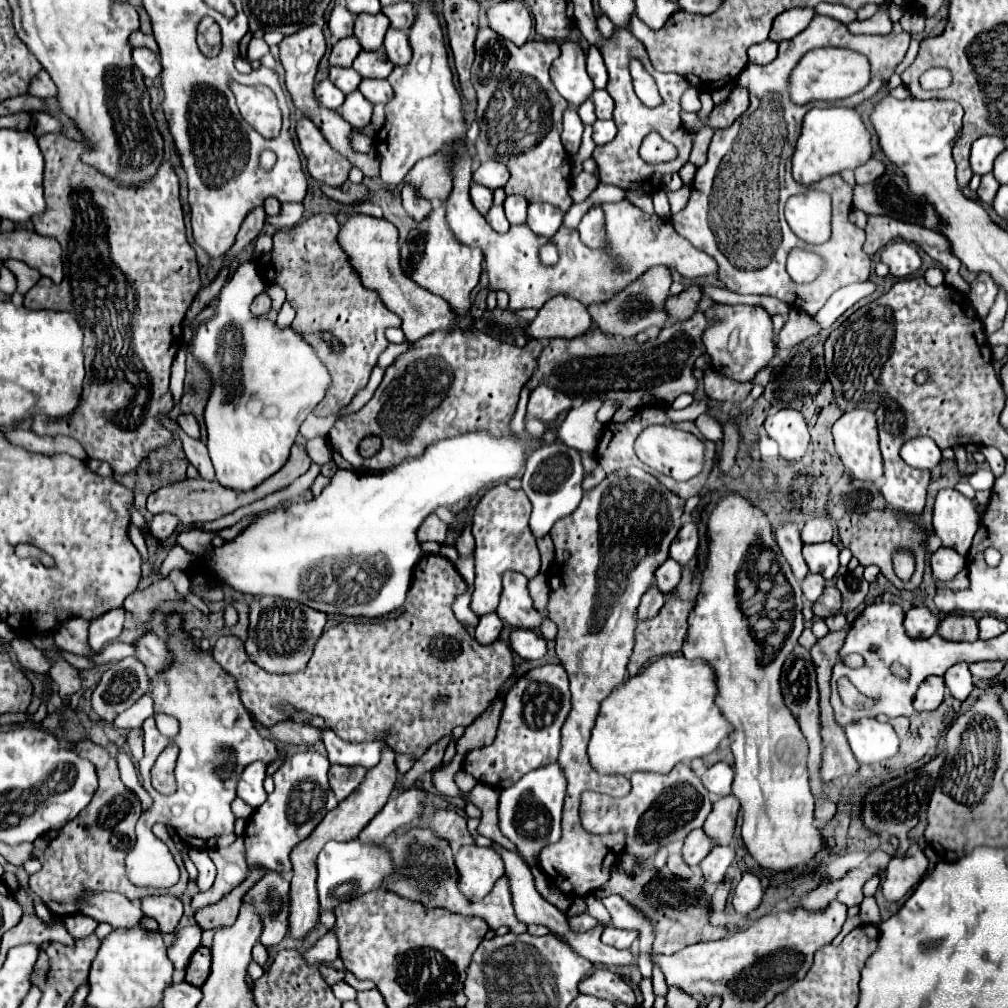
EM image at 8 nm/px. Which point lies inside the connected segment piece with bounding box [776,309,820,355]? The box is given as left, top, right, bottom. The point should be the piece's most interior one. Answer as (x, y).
(799, 326)

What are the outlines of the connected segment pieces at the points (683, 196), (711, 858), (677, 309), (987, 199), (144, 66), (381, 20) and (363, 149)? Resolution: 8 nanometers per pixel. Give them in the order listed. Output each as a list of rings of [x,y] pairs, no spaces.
[[[684,185],[682,189],[678,189],[678,191],[674,191],[674,193],[668,193],[672,213],[682,211],[682,209],[686,207],[686,203],[688,203],[688,197],[690,197],[690,187],[688,187],[688,185]]]
[[[714,845],[708,857],[700,863],[704,879],[708,883],[720,883],[728,871],[728,867],[734,863],[736,851],[732,845]]]
[[[692,285],[684,289],[680,295],[670,295],[668,303],[664,303],[664,311],[668,311],[668,317],[676,317],[684,321],[684,319],[690,319],[698,311],[700,299],[702,299],[700,287]]]
[[[992,173],[988,175],[982,175],[982,183],[978,187],[978,197],[980,201],[984,203],[994,203],[994,197],[996,197],[996,191],[998,191],[1000,183],[996,181],[996,177]]]
[[[134,49],[132,51],[132,59],[134,59],[134,65],[142,71],[144,77],[150,77],[150,79],[156,79],[162,71],[160,67],[160,59],[150,51],[150,49]]]
[[[360,13],[356,17],[354,35],[358,37],[364,51],[376,51],[382,47],[388,25],[390,23],[388,23],[388,17],[384,13],[376,13],[376,15]]]
[[[354,129],[354,131],[352,131],[352,135],[350,135],[350,145],[352,145],[352,149],[358,151],[358,153],[368,153],[368,151],[374,147],[372,139],[366,137],[360,129]]]

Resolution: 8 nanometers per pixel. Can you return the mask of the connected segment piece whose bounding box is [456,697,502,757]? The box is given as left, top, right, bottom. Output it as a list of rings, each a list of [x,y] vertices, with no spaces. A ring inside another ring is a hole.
[[[498,697],[490,711],[486,711],[484,715],[480,715],[466,731],[464,735],[456,741],[456,753],[458,755],[466,755],[472,749],[490,745],[496,737],[496,729],[498,729],[498,721],[500,721],[500,713],[502,713],[502,697]]]

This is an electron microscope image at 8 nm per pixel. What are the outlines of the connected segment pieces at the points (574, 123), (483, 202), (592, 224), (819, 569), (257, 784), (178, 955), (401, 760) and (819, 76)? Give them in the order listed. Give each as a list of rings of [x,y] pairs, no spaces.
[[[568,105],[568,109],[564,111],[564,131],[562,131],[562,143],[564,149],[574,155],[580,147],[580,139],[582,139],[582,121],[576,113],[574,105]]]
[[[472,183],[470,185],[470,197],[472,197],[472,203],[474,207],[486,215],[488,209],[492,207],[492,189],[484,187],[484,185],[478,185],[478,183]]]
[[[600,205],[592,207],[580,221],[578,225],[578,233],[580,233],[580,239],[592,247],[592,249],[604,249],[608,247],[608,241],[606,241],[606,231],[604,231],[604,211]]]
[[[834,543],[804,545],[802,555],[810,567],[810,573],[818,573],[824,579],[832,579],[838,571],[838,547]]]
[[[252,763],[248,765],[238,781],[238,797],[244,799],[250,807],[260,807],[266,801],[266,791],[262,787],[262,781],[266,777],[266,765],[264,763]]]
[[[184,927],[176,933],[174,943],[168,947],[168,957],[178,973],[186,971],[194,951],[200,947],[200,935],[202,935],[200,927]]]
[[[396,753],[396,767],[398,767],[398,773],[400,773],[400,775],[406,775],[414,763],[416,763],[416,757],[414,757],[414,755]]]
[[[824,47],[824,49],[812,49],[800,59],[800,63],[794,67],[790,75],[788,93],[790,93],[792,103],[804,105],[814,99],[836,101],[836,99],[850,97],[862,91],[868,83],[870,83],[870,63],[864,55],[850,51],[850,49]]]

